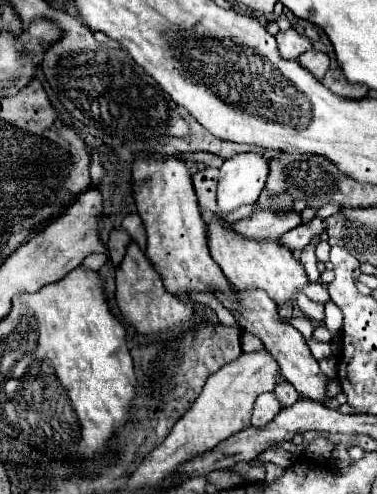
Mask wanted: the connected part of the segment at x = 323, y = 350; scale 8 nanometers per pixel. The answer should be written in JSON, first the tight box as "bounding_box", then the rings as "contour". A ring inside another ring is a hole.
{"bounding_box":[307,336,333,360],"contour":[[[313,336],[307,340],[307,346],[309,346],[311,354],[313,354],[317,360],[321,360],[321,358],[331,358],[331,356],[333,356],[329,344],[327,344],[327,342],[319,342],[319,340],[315,340]]]}

